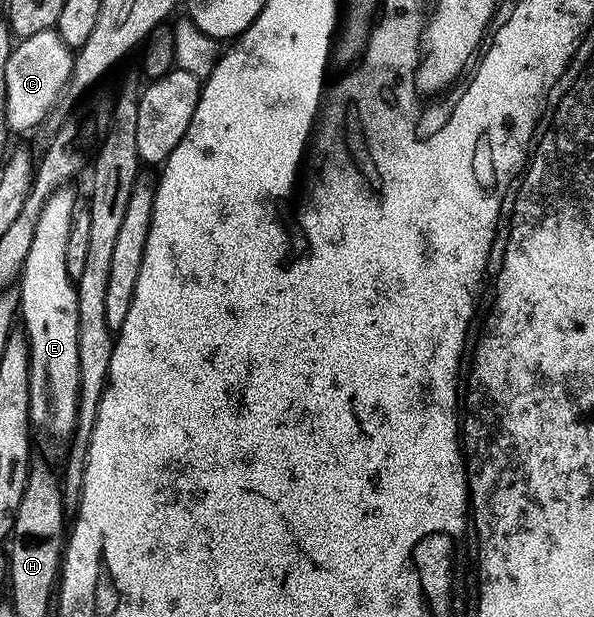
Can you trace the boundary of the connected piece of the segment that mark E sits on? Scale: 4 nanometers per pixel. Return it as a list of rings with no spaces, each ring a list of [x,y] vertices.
[[[61,188],[49,195],[34,228],[34,240],[30,240],[30,252],[26,252],[24,269],[18,277],[19,317],[24,317],[22,329],[28,337],[30,352],[30,406],[28,420],[33,427],[45,430],[52,438],[71,439],[76,428],[78,396],[80,395],[80,369],[78,368],[78,300],[76,284],[66,272],[66,240],[70,236],[72,215],[78,209],[71,189]]]

